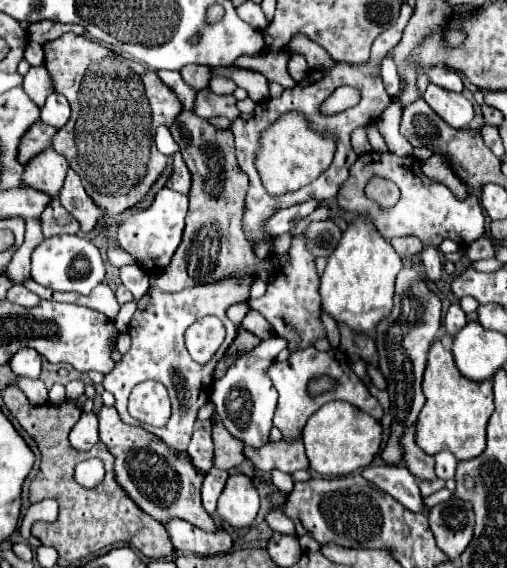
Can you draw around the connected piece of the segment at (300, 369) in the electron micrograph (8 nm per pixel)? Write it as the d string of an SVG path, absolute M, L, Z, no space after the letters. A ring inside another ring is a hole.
M314 347L294 351L288 361L284 361L284 363L274 361L274 365L270 365L266 369L266 373L270 375L270 381L274 383L274 387L278 391L278 407L276 407L276 415L274 415L274 425L282 431L282 435L288 435L288 439L294 437L302 429L302 425L310 419L310 415L316 413L328 401L336 401L336 399L348 401L354 407L362 409L364 413L372 415L374 419L382 419L382 415L384 415L384 409L378 403L378 399L370 395L366 385L352 373L348 361L344 357L340 357L338 351L334 351L334 349L330 349L326 353L316 351ZM318 377L330 377L330 379L334 379L336 385L334 385L334 389L312 397L308 393L308 383L310 383L310 379L318 379Z

